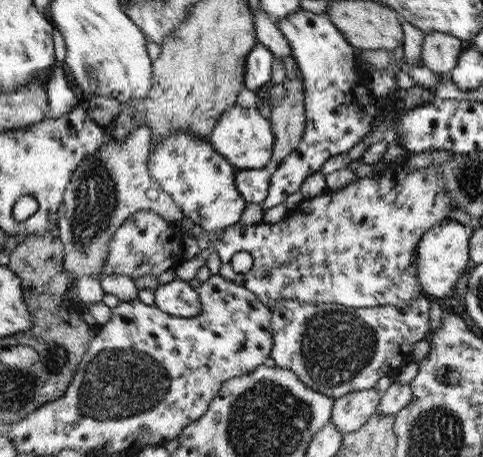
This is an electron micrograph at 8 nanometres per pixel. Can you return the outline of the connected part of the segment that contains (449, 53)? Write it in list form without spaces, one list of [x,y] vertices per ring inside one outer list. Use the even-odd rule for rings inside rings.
[[[445,32],[425,34],[421,64],[434,72],[448,75],[458,66],[460,52],[462,52],[462,42],[459,38]]]

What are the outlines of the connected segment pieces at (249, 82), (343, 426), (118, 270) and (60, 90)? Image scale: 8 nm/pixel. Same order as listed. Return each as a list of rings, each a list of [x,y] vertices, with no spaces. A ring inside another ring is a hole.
[[[256,44],[247,56],[244,88],[256,91],[266,85],[271,80],[273,60],[274,55],[264,45]]]
[[[376,387],[336,398],[330,422],[343,435],[359,430],[378,412],[380,398]]]
[[[138,211],[118,229],[110,244],[103,275],[126,275],[140,281],[147,275],[159,276],[176,267],[178,250],[182,250],[184,234],[180,228],[172,228],[166,219],[154,211]]]
[[[63,67],[54,68],[46,88],[48,97],[46,116],[49,119],[57,119],[72,111],[74,106],[80,102],[76,100],[76,94],[70,88],[70,82],[66,78],[66,70],[64,72]]]

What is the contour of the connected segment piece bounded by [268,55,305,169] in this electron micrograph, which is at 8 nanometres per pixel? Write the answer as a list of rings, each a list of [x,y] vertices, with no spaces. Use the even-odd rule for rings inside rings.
[[[290,55],[284,57],[286,97],[270,108],[268,119],[275,135],[270,167],[275,169],[298,146],[305,131],[305,91],[301,70]]]

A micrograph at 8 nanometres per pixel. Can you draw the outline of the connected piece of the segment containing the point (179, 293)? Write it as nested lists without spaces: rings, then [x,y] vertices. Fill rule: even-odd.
[[[175,279],[154,290],[155,305],[170,316],[190,318],[200,314],[200,299],[190,283]]]

